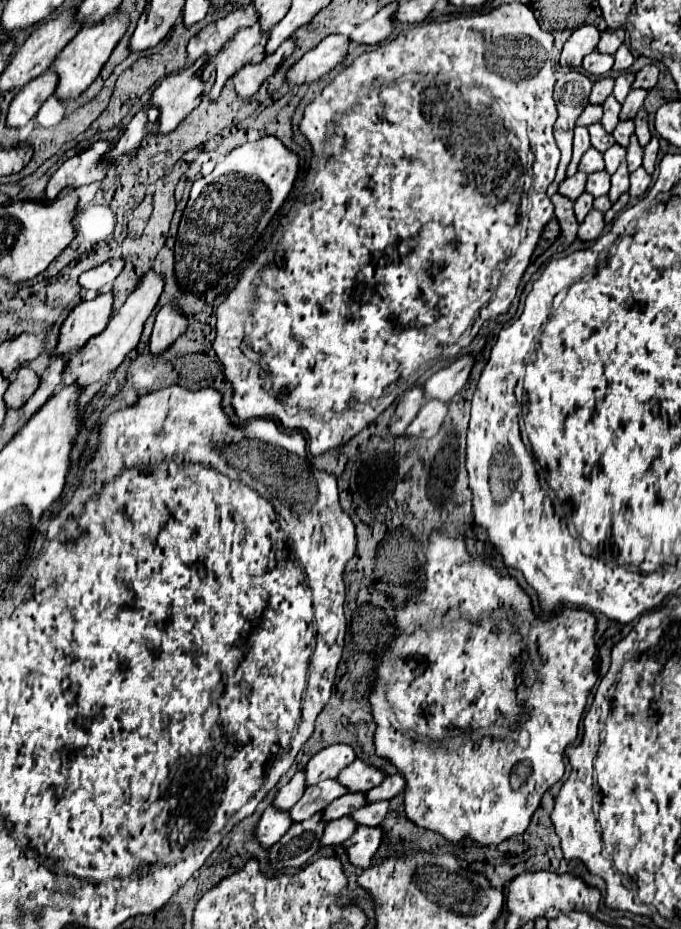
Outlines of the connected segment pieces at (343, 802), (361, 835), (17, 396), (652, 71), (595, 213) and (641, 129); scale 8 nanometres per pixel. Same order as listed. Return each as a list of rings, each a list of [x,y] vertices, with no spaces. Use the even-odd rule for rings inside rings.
[[[343,794],[337,800],[333,800],[325,810],[323,810],[323,822],[337,820],[341,816],[349,816],[353,810],[365,806],[365,796],[363,794]]]
[[[357,828],[349,840],[345,840],[343,848],[347,858],[357,868],[369,868],[373,854],[381,844],[381,828]]]
[[[19,368],[17,376],[9,382],[9,388],[3,396],[5,406],[19,408],[21,404],[25,404],[25,400],[29,400],[29,396],[33,396],[33,392],[37,390],[37,384],[39,384],[39,376],[31,368]]]
[[[643,66],[643,68],[635,74],[635,82],[631,84],[631,88],[651,90],[651,88],[657,84],[657,76],[659,76],[659,68],[657,68],[657,66]]]
[[[591,210],[591,212],[585,216],[583,224],[579,226],[579,236],[577,236],[577,238],[583,240],[583,242],[593,242],[593,240],[597,240],[597,238],[601,236],[603,228],[605,228],[603,214],[601,214],[599,210]]]
[[[639,110],[637,118],[633,122],[635,122],[635,134],[639,138],[639,146],[645,146],[651,140],[651,132],[647,128],[647,112],[645,110]]]

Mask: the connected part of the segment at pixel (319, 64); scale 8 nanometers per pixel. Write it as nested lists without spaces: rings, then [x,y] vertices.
[[[327,36],[323,38],[313,50],[309,50],[295,66],[289,68],[285,82],[287,84],[311,84],[325,74],[329,74],[349,50],[349,38],[347,36]]]

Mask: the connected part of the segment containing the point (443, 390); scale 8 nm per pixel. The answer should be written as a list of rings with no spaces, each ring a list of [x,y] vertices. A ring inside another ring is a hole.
[[[463,356],[463,358],[455,360],[453,364],[431,374],[427,378],[427,382],[423,384],[425,400],[429,402],[429,400],[437,398],[439,402],[449,402],[459,390],[463,390],[473,364],[475,364],[473,356]]]

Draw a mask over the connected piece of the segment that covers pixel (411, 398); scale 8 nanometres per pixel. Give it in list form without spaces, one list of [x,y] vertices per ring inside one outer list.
[[[415,386],[415,388],[407,390],[401,396],[401,400],[399,400],[397,408],[395,408],[395,414],[389,420],[389,432],[391,432],[393,438],[397,438],[397,436],[401,436],[405,432],[405,428],[417,416],[417,412],[419,412],[419,408],[421,408],[423,402],[425,400],[421,396],[421,386]]]

